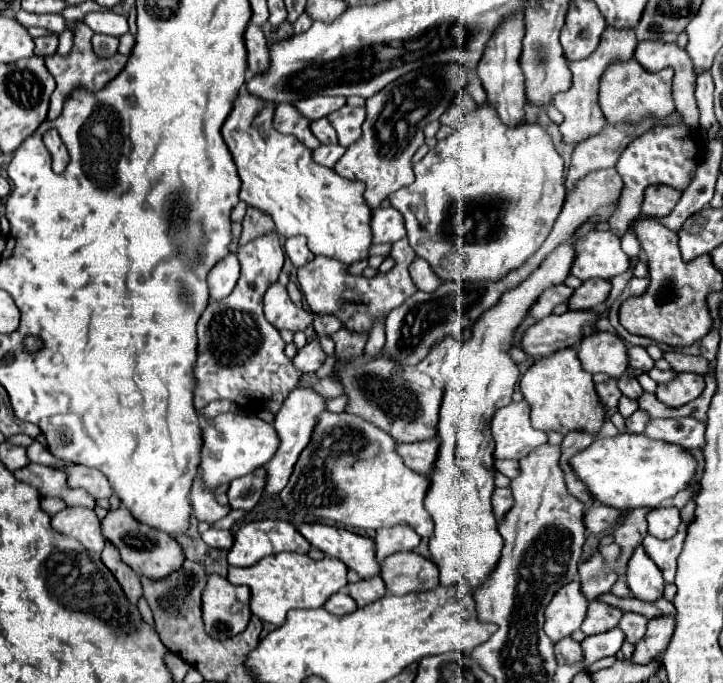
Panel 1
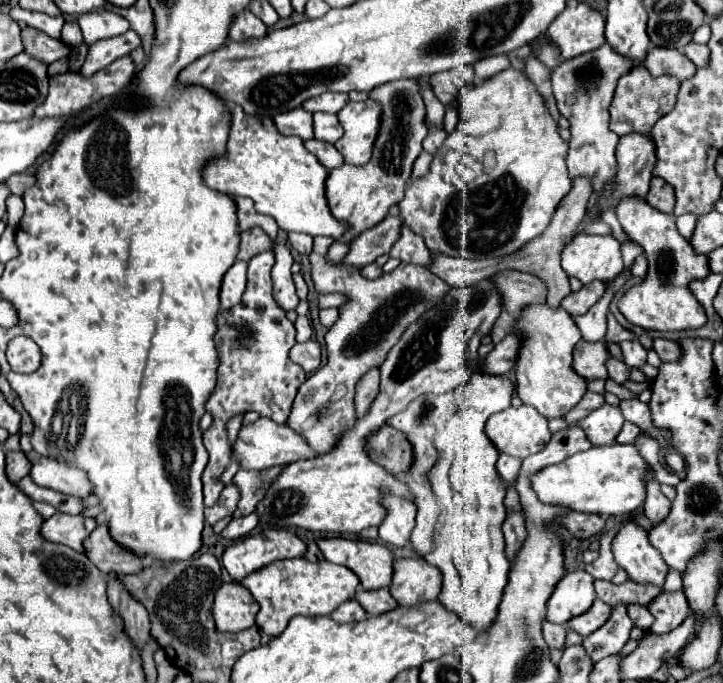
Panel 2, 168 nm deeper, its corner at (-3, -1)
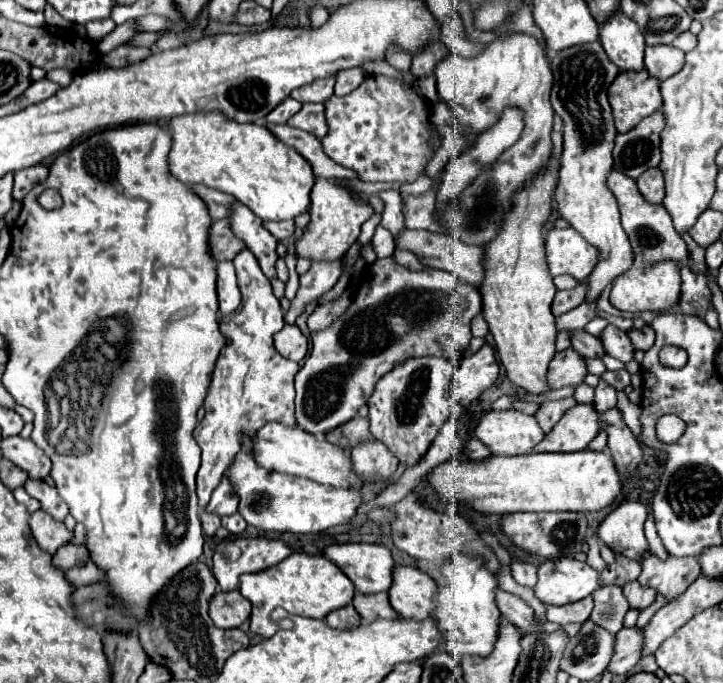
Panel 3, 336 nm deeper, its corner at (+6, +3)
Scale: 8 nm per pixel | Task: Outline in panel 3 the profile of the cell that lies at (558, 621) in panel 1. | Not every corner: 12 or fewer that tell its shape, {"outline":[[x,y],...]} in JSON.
{"outline":[[571,556],[539,566],[535,596],[571,604],[599,588],[599,574]]}

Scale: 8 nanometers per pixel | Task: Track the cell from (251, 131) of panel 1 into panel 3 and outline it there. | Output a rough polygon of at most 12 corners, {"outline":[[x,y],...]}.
{"outline":[[177,116],[169,170],[261,220],[309,210],[313,168],[267,126]]}

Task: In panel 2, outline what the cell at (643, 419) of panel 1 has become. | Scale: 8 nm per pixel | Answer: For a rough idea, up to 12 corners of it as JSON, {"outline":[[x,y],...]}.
{"outline":[[624,422],[618,444],[634,444],[640,428],[636,424]]}

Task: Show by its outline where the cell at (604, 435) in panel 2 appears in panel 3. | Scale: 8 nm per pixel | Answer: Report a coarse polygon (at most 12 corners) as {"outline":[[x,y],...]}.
{"outline":[[605,382],[595,388],[593,404],[599,414],[617,404],[617,392]]}

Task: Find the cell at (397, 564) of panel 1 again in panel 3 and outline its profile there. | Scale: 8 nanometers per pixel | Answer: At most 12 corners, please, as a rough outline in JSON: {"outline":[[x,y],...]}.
{"outline":[[395,566],[389,588],[399,616],[431,616],[435,582],[415,566]]}

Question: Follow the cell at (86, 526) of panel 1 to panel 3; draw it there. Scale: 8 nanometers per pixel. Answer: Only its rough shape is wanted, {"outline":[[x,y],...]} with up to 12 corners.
{"outline":[[37,510],[29,528],[37,544],[55,554],[73,532],[53,516]]}

